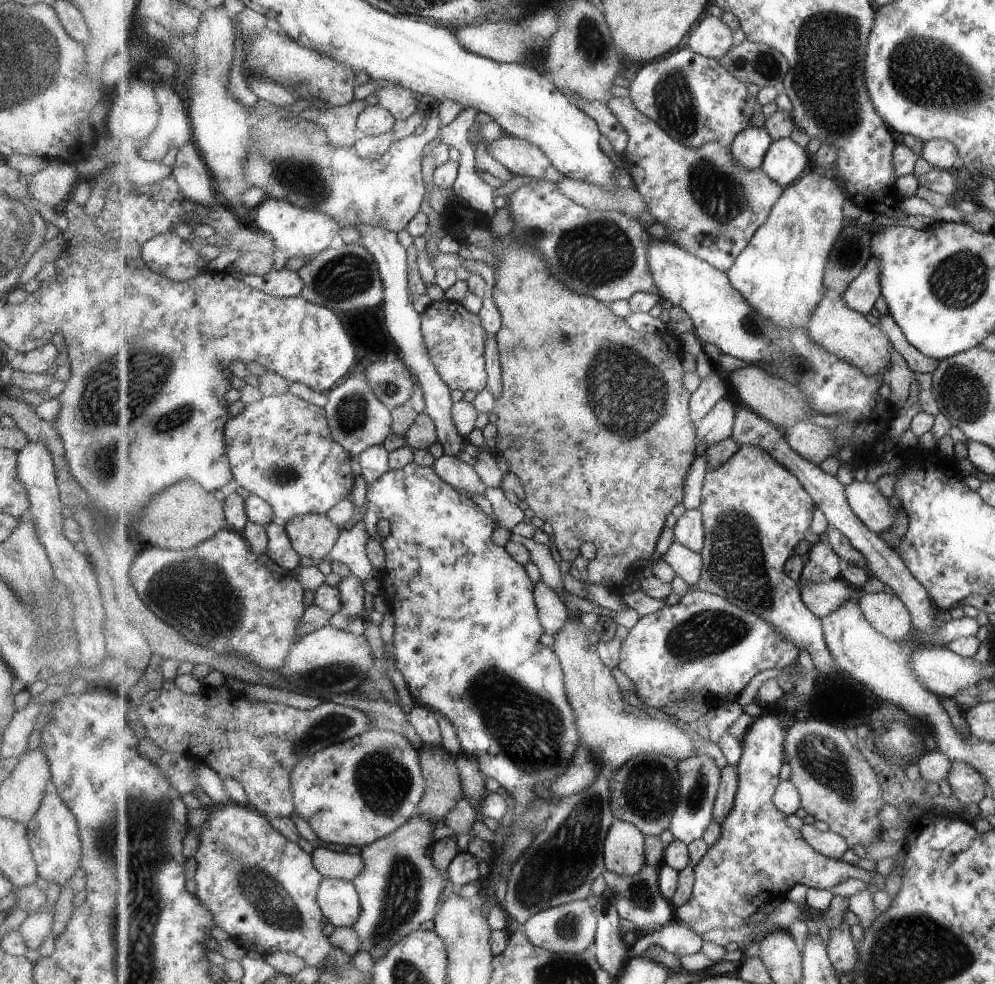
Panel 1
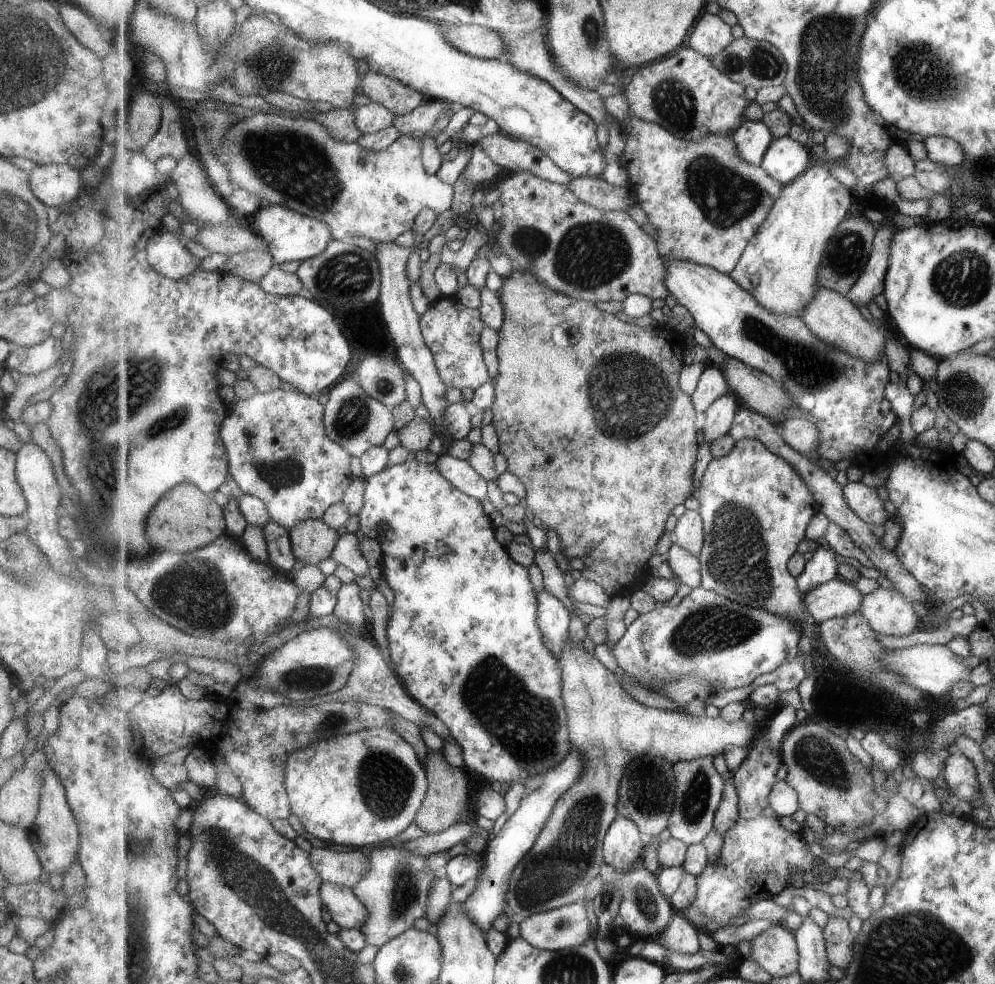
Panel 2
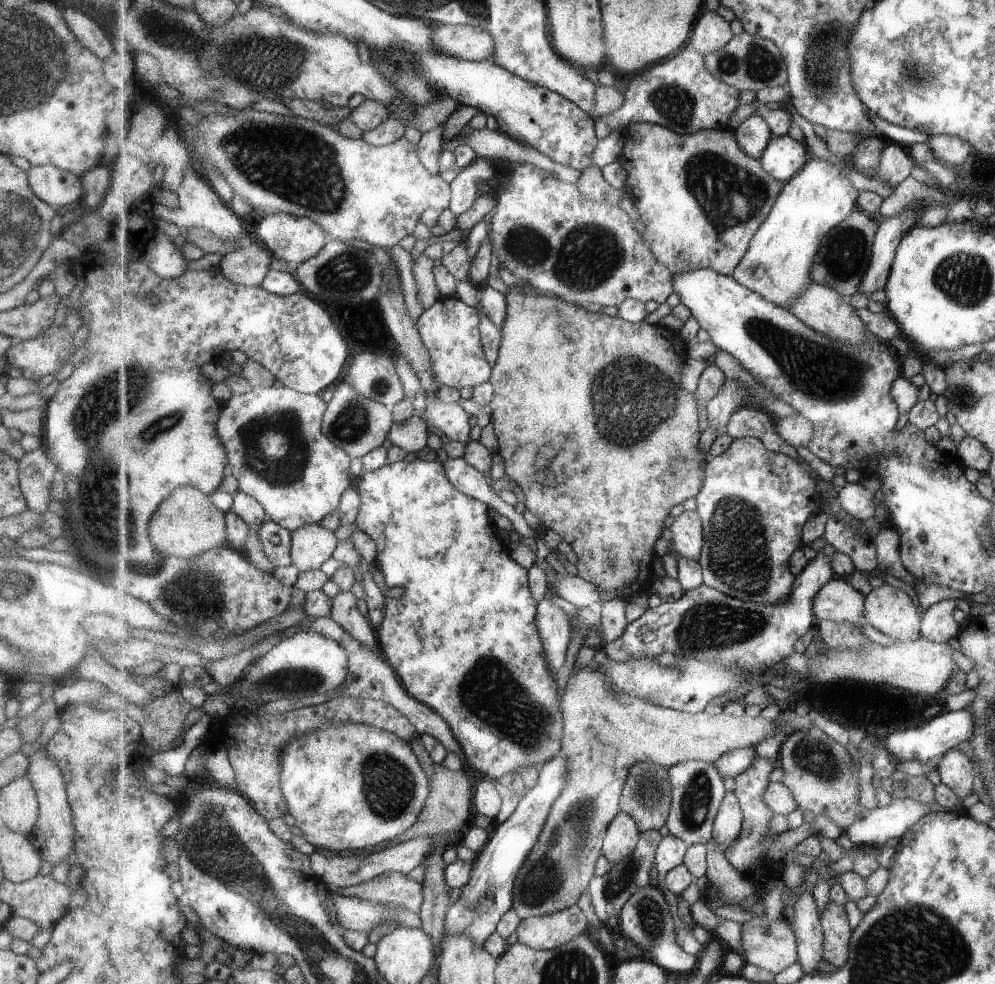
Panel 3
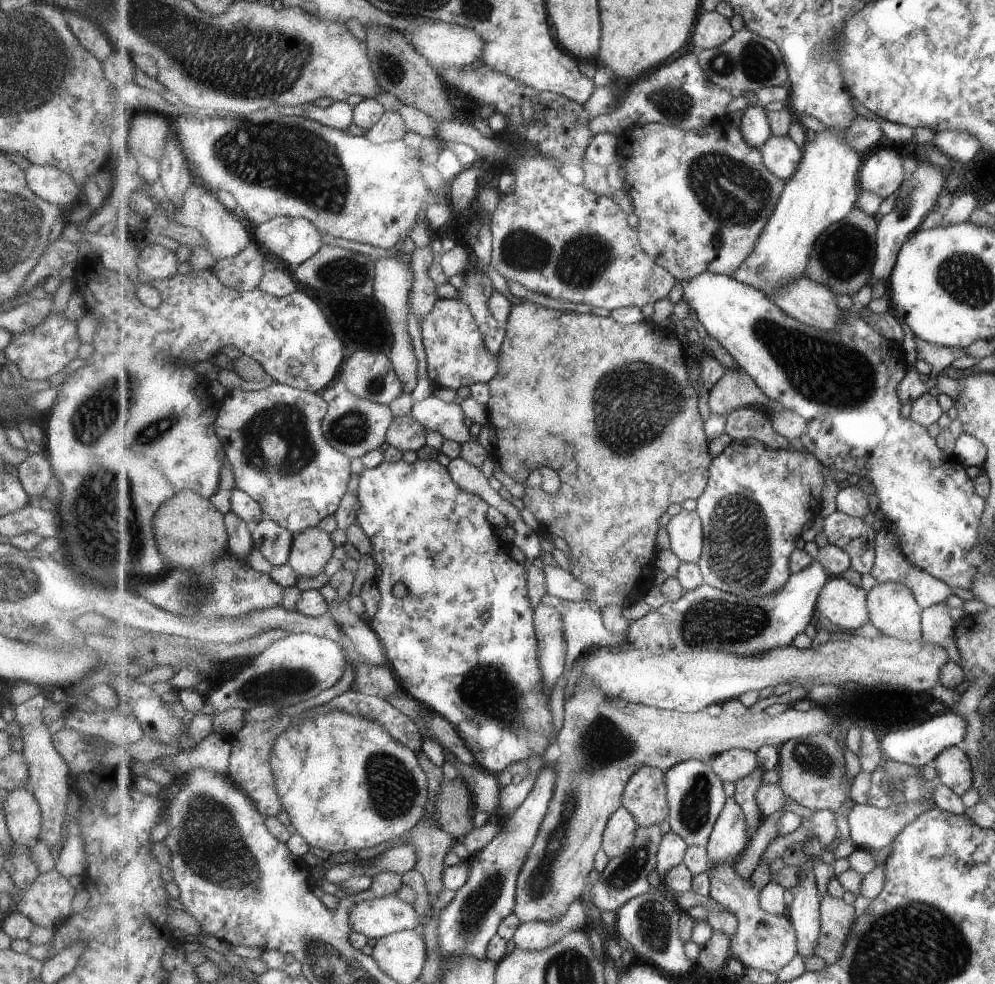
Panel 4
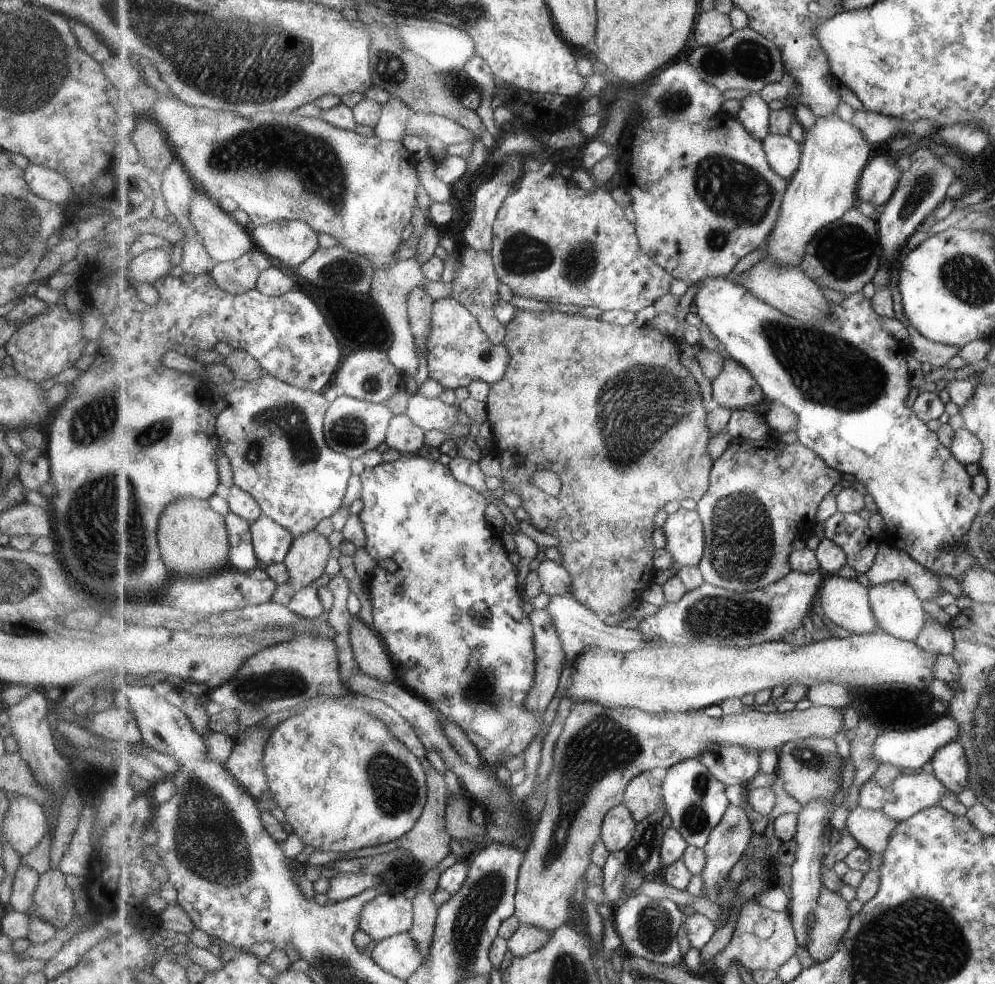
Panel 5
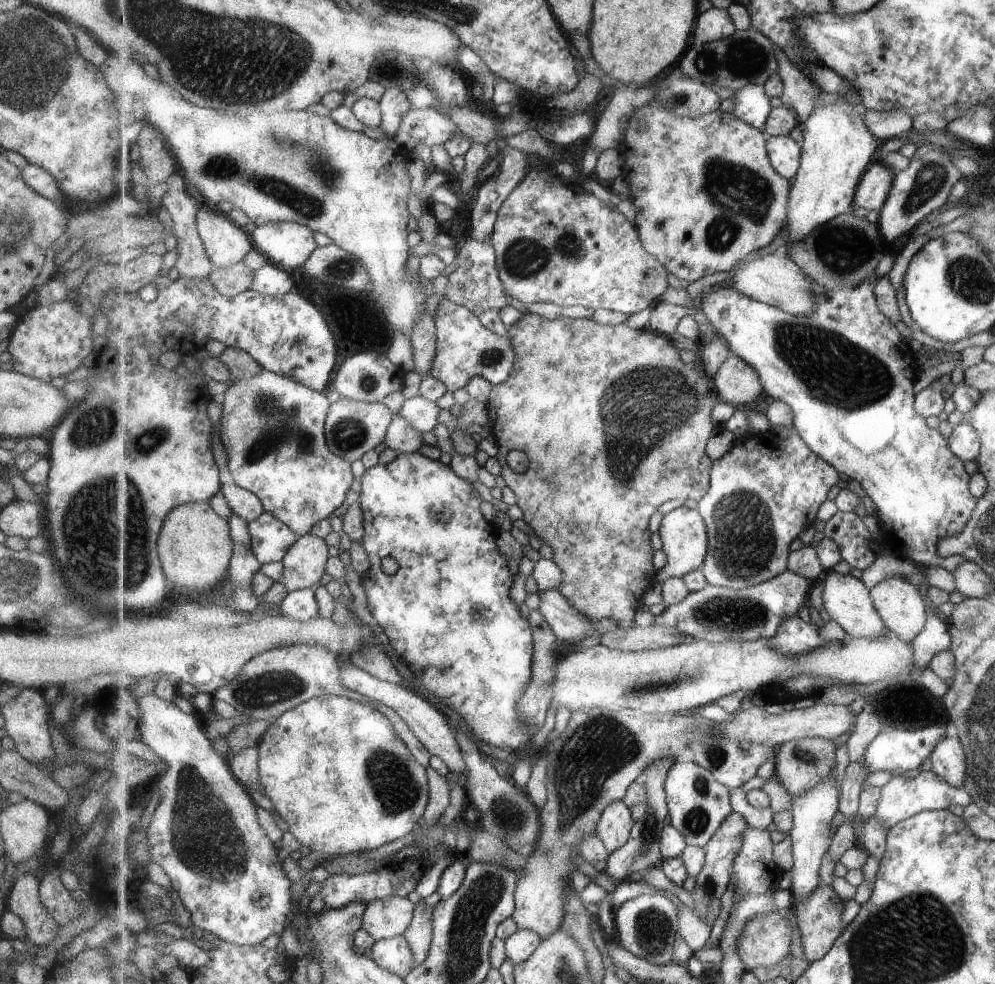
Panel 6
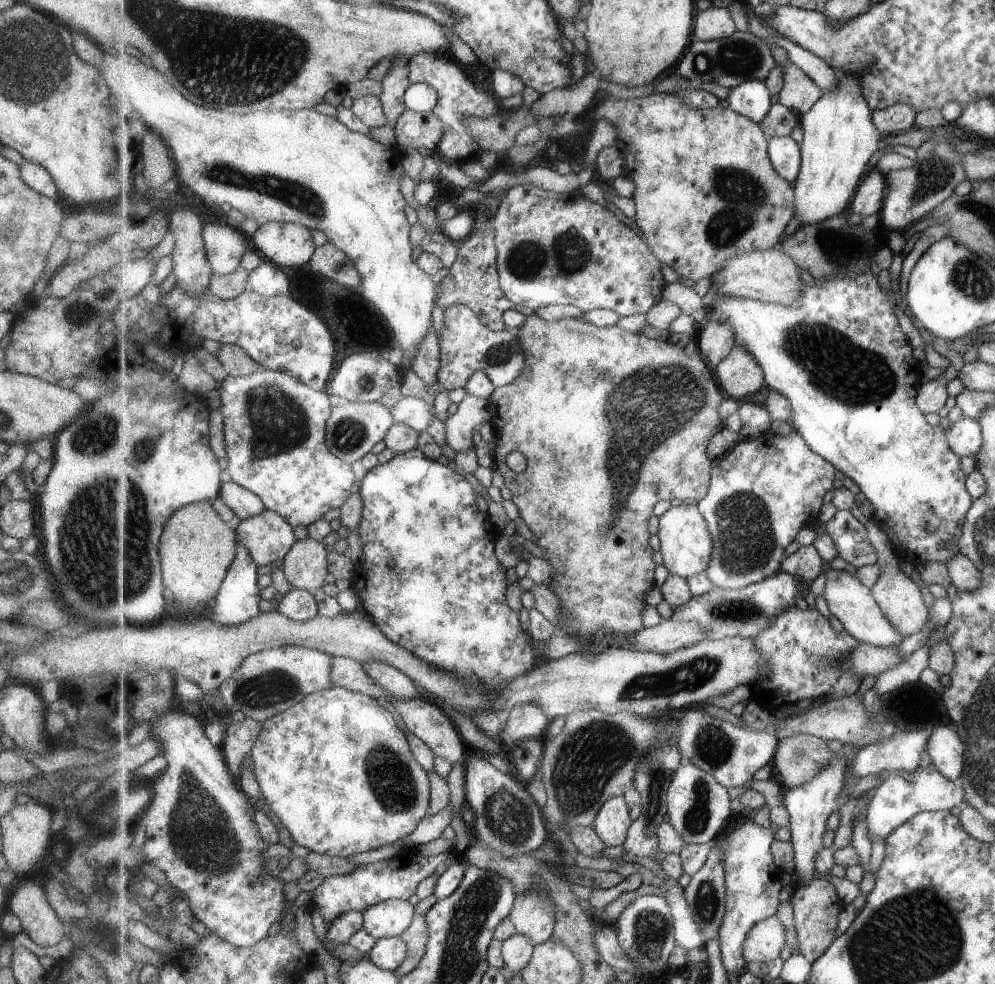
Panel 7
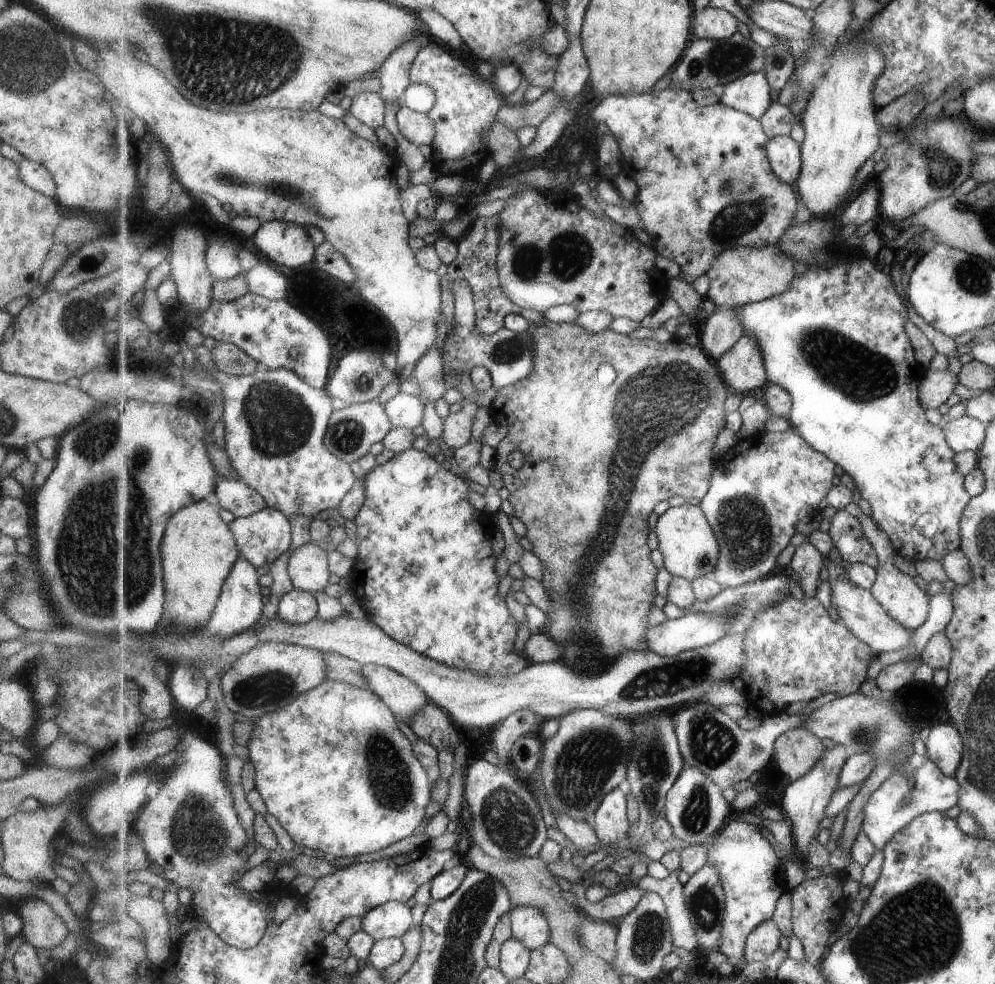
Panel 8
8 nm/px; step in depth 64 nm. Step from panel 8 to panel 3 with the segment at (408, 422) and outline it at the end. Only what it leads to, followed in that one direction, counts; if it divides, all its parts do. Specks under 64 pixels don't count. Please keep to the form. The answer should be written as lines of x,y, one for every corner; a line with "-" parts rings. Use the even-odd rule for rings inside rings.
427,401
424,415
431,431
443,434
450,441
469,443
472,432
467,410
459,403
445,403
444,401

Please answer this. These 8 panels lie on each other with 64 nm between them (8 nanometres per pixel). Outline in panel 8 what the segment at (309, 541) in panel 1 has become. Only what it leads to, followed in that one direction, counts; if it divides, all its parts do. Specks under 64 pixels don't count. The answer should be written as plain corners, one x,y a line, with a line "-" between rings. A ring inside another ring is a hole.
307,543
291,554
288,574
294,588
319,594
330,586
330,556
326,546

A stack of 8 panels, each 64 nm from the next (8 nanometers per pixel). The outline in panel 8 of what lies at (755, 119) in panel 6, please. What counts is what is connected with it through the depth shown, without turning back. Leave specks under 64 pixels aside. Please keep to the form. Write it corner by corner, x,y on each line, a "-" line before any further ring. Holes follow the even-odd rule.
764,70
755,71
725,86
721,102
760,120
774,104
771,90

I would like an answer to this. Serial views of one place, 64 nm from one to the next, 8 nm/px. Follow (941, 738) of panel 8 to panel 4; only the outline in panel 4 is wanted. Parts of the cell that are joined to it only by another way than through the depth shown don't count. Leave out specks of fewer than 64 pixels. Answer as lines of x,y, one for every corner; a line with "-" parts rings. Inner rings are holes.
957,745
947,748
933,763
937,782
946,785
962,798
974,787
974,774
969,756

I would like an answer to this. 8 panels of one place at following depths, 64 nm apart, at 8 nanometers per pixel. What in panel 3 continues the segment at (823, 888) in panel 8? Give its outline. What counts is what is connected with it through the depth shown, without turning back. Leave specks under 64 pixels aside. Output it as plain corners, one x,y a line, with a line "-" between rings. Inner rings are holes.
828,900
822,912
822,928
824,931
824,960
832,966
844,966
850,958
850,939
854,934
847,908

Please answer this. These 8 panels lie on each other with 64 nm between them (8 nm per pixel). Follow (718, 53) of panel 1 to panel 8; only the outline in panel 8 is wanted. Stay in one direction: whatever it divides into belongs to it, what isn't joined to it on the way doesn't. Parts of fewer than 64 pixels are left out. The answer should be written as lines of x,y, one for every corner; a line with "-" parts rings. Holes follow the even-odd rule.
708,5
702,11
696,12
694,32
696,39
723,39
734,36
739,30
739,20
727,10

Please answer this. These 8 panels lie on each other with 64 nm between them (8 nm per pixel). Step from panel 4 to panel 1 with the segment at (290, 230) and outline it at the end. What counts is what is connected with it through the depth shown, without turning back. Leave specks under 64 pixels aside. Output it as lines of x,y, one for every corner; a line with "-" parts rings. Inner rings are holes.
263,198
261,204
256,207
253,221
257,230
272,237
273,246
275,246
275,252
272,254
272,268
277,270
283,268
291,258
301,256
305,261
315,259
338,241
341,231
341,226
327,217
327,214
280,199

